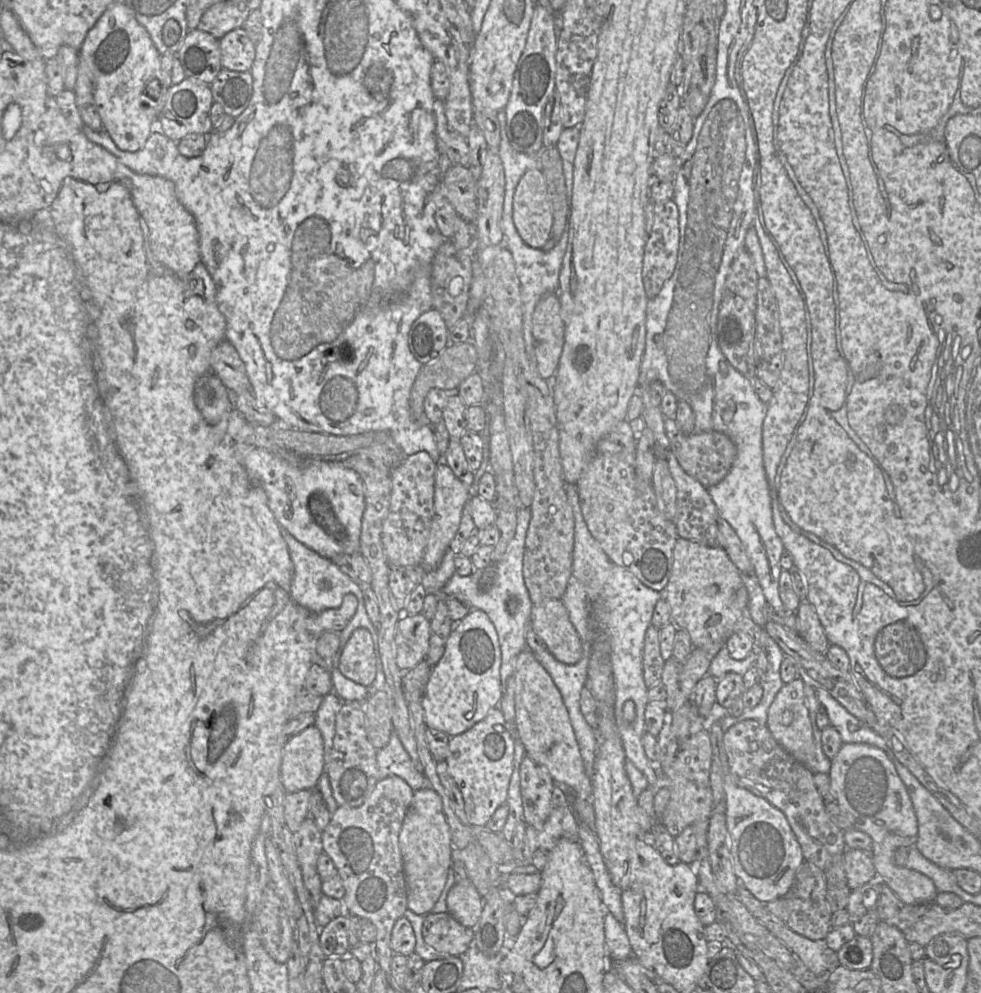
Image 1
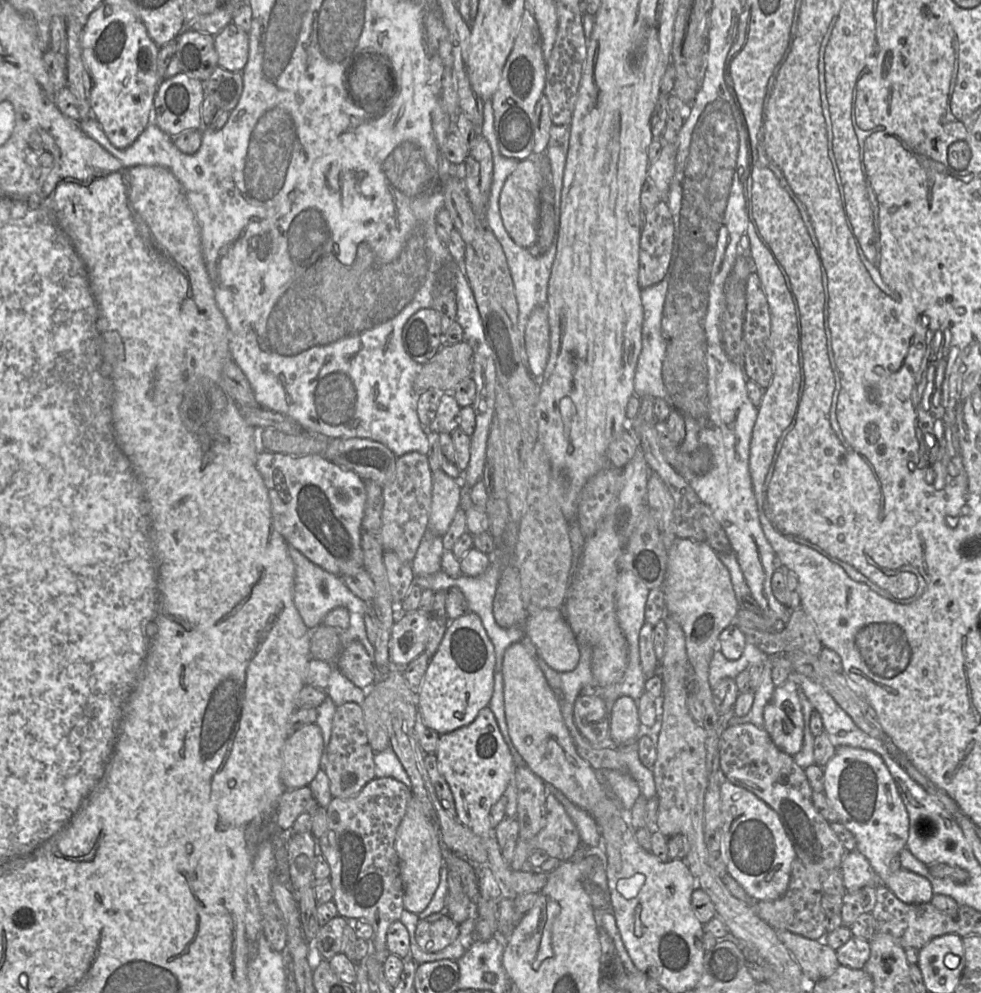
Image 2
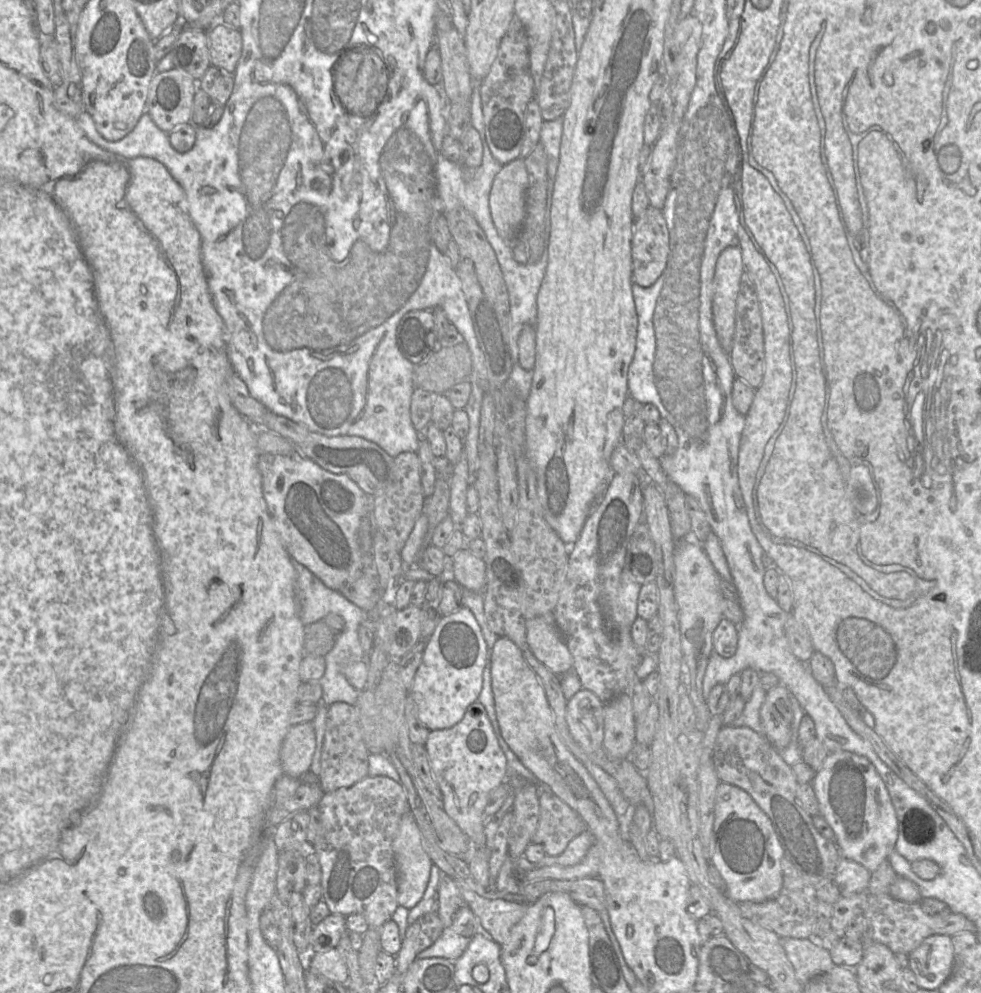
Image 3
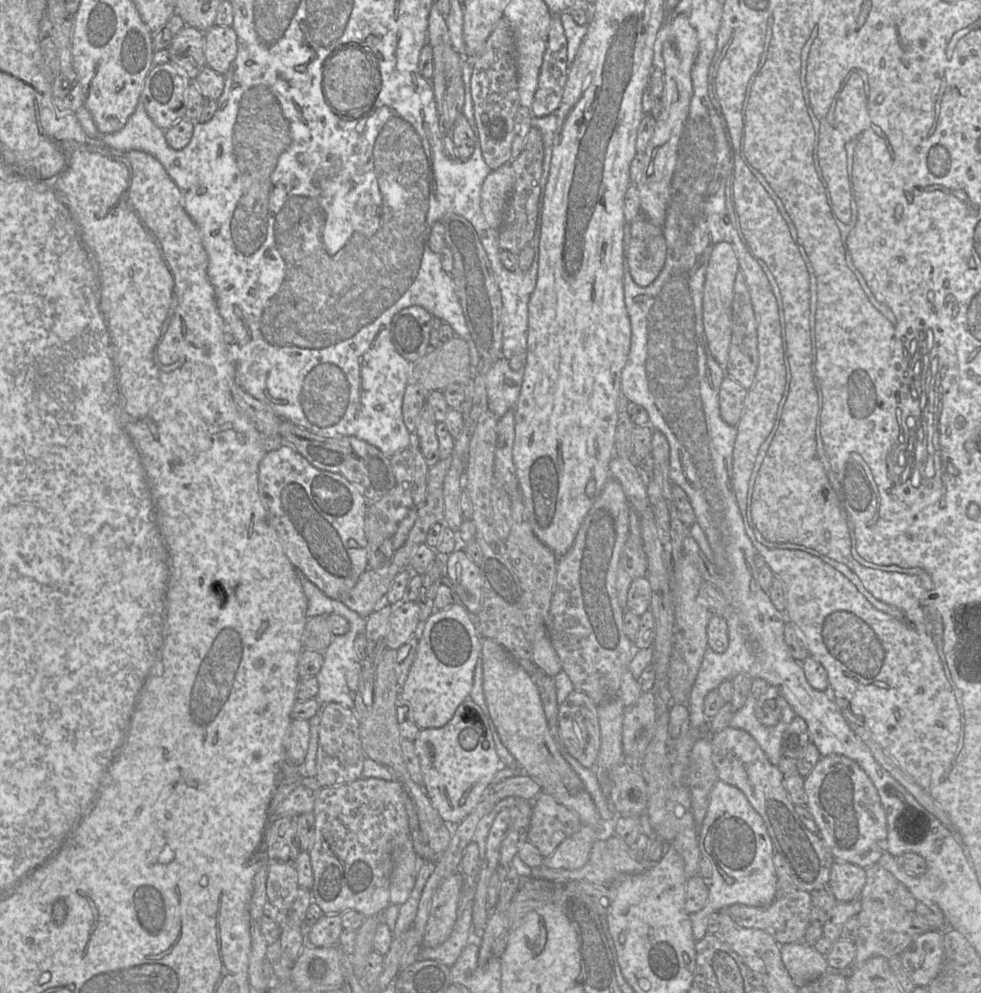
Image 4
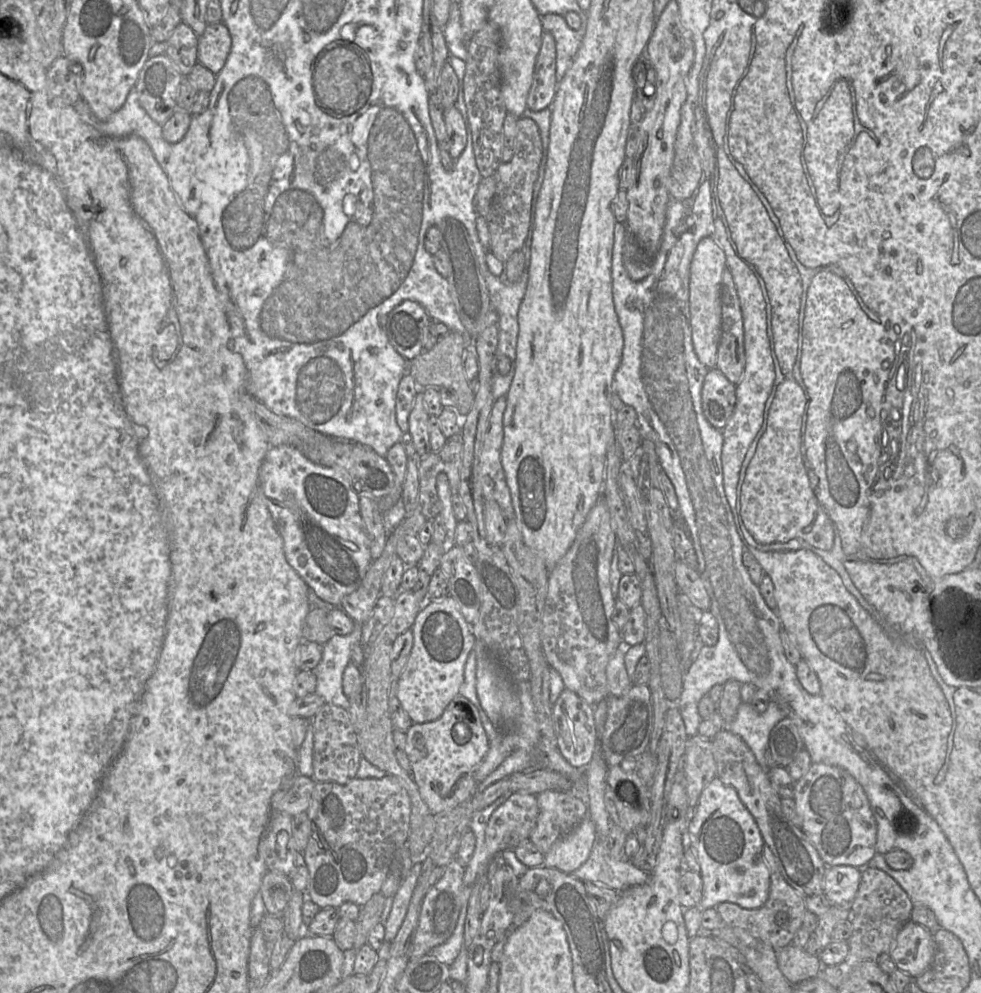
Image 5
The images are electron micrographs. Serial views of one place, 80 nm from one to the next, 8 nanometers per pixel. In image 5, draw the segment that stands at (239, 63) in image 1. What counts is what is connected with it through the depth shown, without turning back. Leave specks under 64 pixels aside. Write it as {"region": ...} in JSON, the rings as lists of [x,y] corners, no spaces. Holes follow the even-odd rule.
{"region":[[[223,22],[208,24],[198,41],[198,62],[217,75],[231,50],[231,36]]]}

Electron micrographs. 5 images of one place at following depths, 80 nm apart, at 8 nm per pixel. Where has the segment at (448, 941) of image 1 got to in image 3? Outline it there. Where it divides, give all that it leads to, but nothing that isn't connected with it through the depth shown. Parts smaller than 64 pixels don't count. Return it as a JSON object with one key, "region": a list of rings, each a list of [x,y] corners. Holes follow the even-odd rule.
{"region":[[[436,912],[427,913],[410,924],[402,938],[401,949],[395,955],[396,972],[405,973],[417,955],[433,945],[444,929]]]}

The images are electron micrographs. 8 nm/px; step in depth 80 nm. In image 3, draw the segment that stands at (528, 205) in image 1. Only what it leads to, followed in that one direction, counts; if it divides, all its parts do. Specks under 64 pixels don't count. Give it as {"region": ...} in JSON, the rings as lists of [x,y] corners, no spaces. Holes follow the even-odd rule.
{"region":[[[523,159],[502,166],[495,175],[489,193],[493,224],[505,239],[514,241],[525,217],[528,174]]]}

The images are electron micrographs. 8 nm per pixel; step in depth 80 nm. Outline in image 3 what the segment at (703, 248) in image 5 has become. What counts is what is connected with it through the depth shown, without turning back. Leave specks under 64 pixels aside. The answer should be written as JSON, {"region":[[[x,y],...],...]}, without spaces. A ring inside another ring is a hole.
{"region":[[[729,246],[719,255],[714,274],[712,303],[713,323],[723,350],[730,354],[734,331],[736,298],[744,273],[742,253],[738,246]]]}

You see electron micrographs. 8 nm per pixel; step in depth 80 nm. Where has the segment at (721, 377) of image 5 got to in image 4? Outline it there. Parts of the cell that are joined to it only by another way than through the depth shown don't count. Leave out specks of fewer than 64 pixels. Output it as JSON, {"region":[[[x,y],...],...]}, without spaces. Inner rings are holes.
{"region":[[[726,375],[719,391],[719,409],[722,419],[736,426],[742,417],[748,389]]]}

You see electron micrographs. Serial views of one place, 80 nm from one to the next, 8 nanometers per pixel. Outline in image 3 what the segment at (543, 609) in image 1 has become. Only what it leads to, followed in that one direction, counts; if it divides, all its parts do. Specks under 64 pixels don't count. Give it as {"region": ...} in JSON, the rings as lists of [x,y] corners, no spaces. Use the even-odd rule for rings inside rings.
{"region":[[[552,613],[526,621],[526,639],[533,655],[555,675],[570,672],[573,658]]]}

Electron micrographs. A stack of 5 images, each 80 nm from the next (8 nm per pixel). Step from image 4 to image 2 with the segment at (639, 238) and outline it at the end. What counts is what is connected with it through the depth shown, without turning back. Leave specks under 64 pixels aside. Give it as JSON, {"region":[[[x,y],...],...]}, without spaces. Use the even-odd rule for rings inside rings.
{"region":[[[666,200],[644,212],[639,245],[638,283],[641,289],[656,285],[665,277],[672,257],[675,231]]]}

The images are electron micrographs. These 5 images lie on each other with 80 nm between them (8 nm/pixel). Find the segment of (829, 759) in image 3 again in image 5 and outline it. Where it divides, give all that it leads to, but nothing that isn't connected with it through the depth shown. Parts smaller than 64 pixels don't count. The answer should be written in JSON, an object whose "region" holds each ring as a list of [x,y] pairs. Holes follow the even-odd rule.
{"region":[[[813,763],[809,771],[796,780],[793,800],[799,827],[827,866],[848,865],[860,869],[869,867],[867,866],[869,861],[877,853],[875,848],[877,824],[864,789],[848,771],[835,765]]]}

